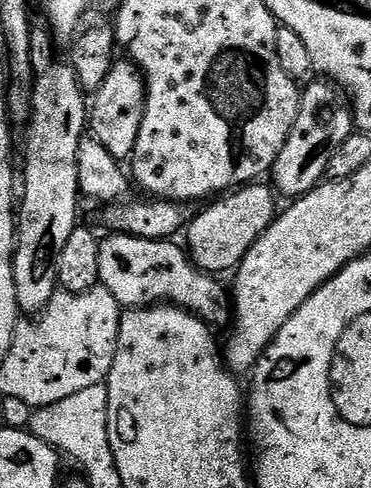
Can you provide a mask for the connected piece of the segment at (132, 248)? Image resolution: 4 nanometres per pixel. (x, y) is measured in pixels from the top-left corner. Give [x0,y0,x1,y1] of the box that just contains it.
[98,233,232,329]

